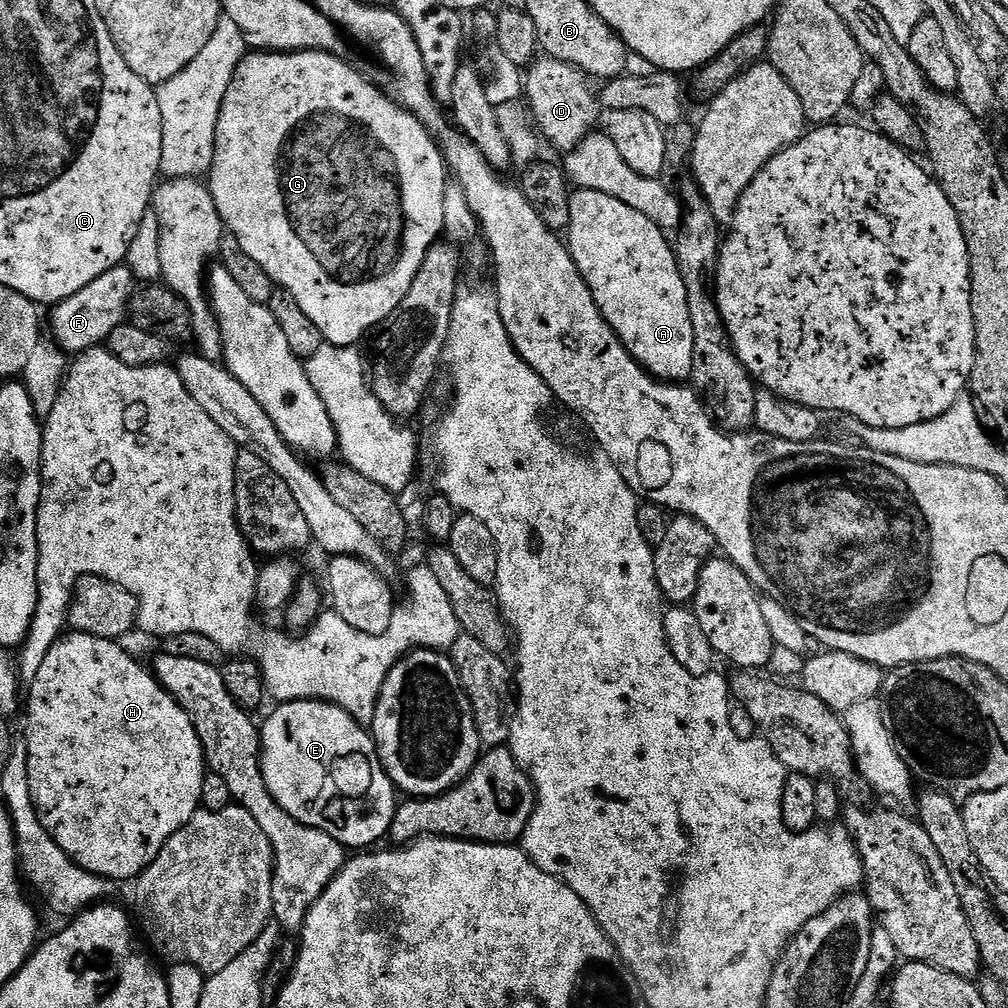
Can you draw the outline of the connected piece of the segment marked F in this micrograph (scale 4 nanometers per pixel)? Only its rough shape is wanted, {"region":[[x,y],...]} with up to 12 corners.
{"region":[[117,266],[51,309],[65,354],[103,345],[125,323],[131,270]]}

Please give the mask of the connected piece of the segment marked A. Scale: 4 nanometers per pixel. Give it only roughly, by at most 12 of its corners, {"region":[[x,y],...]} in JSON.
{"region":[[576,188],[566,247],[604,321],[661,382],[692,375],[666,232]]}

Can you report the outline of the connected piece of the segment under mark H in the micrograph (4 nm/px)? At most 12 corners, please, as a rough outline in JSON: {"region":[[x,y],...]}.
{"region":[[117,641],[31,677],[30,794],[132,882],[201,811],[204,747]]}

